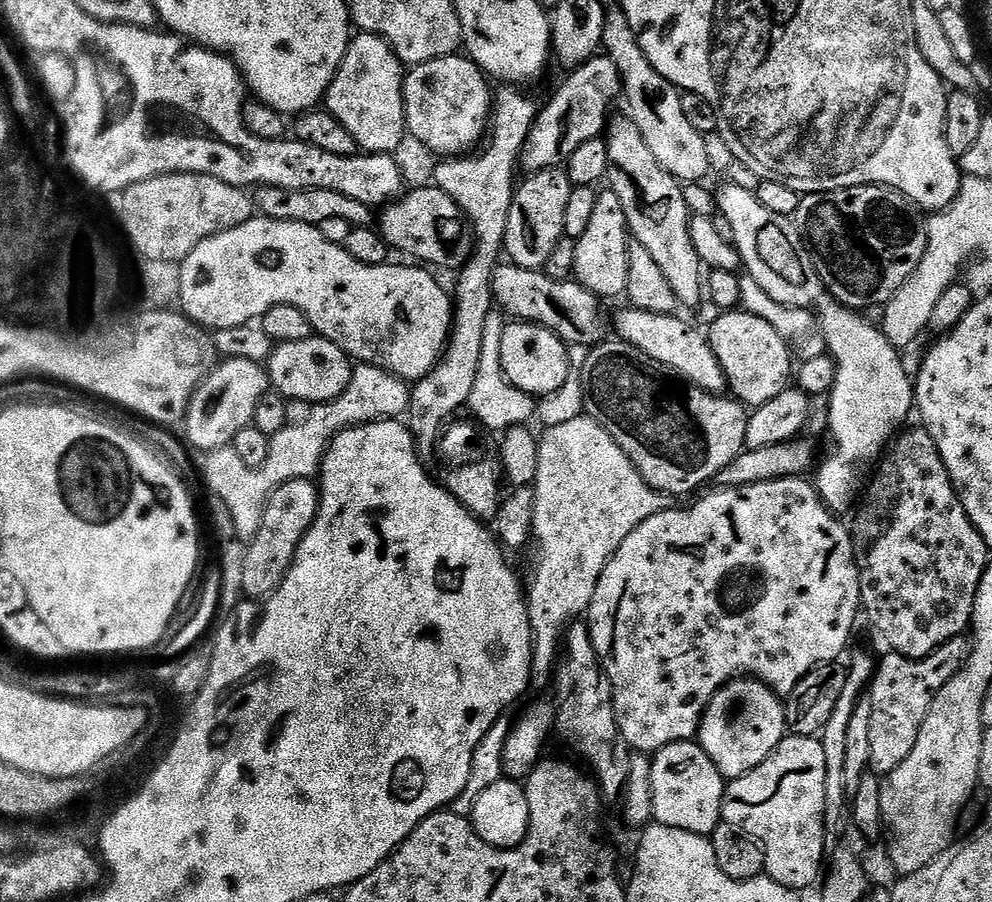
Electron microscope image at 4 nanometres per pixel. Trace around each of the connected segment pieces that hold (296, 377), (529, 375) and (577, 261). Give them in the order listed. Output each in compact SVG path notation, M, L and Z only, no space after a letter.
M314 334L310 338L302 338L302 342L276 344L270 354L270 358L266 361L266 367L269 385L279 392L285 400L301 400L315 406L338 398L338 394L342 394L342 390L346 390L346 386L350 386L354 364L341 348L334 346L334 342Z
M509 323L502 334L501 358L505 378L518 390L535 398L561 392L569 383L568 350L569 345L541 324Z
M610 190L601 191L594 202L594 215L586 225L586 234L582 234L582 238L576 241L574 258L576 283L601 298L623 297L626 293L626 278L630 274L629 239L626 210L622 210L622 202L618 199L618 194Z

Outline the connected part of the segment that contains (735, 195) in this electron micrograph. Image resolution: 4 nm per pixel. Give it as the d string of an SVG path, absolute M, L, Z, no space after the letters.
M724 182L718 188L716 207L733 227L732 243L740 252L743 271L752 276L754 282L774 298L774 302L814 310L818 317L823 343L824 340L828 343L827 351L834 357L837 371L836 381L826 400L828 432L832 435L833 448L825 460L823 457L819 461L814 483L826 507L834 513L844 514L848 507L851 509L857 503L869 479L870 469L905 427L904 419L911 412L913 415L913 377L904 369L901 353L873 321L859 311L845 308L828 295L812 264L808 247L789 217L766 210L755 192L742 190L742 186L731 182Z

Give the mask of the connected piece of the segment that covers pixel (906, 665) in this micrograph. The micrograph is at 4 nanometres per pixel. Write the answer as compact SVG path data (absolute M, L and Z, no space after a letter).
M963 635L947 640L921 660L911 660L889 651L888 657L877 663L870 685L870 699L873 710L870 713L870 758L868 767L875 775L884 778L904 761L906 754L918 738L918 730L924 715L930 710L933 695L964 663L970 644Z

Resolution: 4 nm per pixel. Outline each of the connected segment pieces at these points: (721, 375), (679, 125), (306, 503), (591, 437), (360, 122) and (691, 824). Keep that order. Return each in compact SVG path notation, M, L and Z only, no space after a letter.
M624 306L616 320L614 316L614 332L623 343L642 350L642 354L650 354L650 358L662 362L662 366L670 366L681 380L707 392L724 394L729 391L726 370L722 370L722 362L718 362L718 354L714 354L707 335L701 329L699 332L690 321L683 320L680 314L654 314L650 310Z
M609 3L604 17L606 18L606 26L604 27L602 48L614 62L614 66L618 66L618 74L622 85L622 100L623 103L628 103L627 115L631 116L634 126L638 126L638 130L642 130L642 138L646 138L646 146L650 146L654 158L658 158L658 166L662 166L662 170L666 170L681 182L703 181L705 179L703 176L709 175L710 172L708 159L706 158L705 133L694 130L694 126L690 126L685 112L682 111L682 93L680 89L675 88L666 78L662 78L662 74L658 74L658 70L654 70L654 66L650 66L650 58L646 58L646 54L630 26L630 18L626 18L626 14L620 9L619 3Z
M315 479L291 480L268 500L266 510L262 514L262 526L258 526L258 534L247 541L242 562L242 593L248 598L271 596L277 586L286 578L290 566L296 561L296 551L306 538L320 505L320 490Z
M595 415L579 416L571 422L565 422L563 426L547 429L543 434L545 436L539 437L538 474L535 483L536 501L534 502L534 522L532 523L534 548L536 544L536 569L532 572L532 581L529 584L527 581L526 584L526 603L532 627L532 675L536 678L546 675L551 668L553 671L558 660L558 653L562 648L562 637L565 635L566 629L587 613L590 602L594 598L594 590L598 586L598 578L602 578L602 570L606 570L606 566L612 555L618 550L618 546L622 546L622 542L626 542L626 538L630 538L630 534L634 534L634 530L638 530L638 526L642 526L642 522L646 522L646 518L654 518L654 514L667 512L674 504L673 497L654 490L642 479L640 472L632 465L632 460L622 450L622 446L618 446L618 442L614 442L612 435L602 427Z
M360 32L348 41L346 58L342 58L342 66L328 88L326 108L346 130L350 130L350 134L354 134L357 149L368 154L392 154L406 140L405 75L405 65L380 36Z
M679 740L659 748L651 761L650 790L655 823L711 837L722 822L726 781L718 766L710 762L706 750L692 740Z

